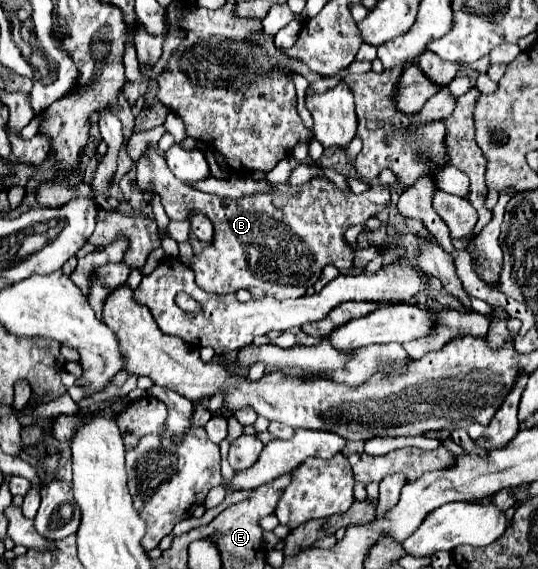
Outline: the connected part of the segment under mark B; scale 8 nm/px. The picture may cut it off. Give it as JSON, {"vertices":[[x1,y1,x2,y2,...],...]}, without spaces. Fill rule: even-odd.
{"vertices":[[149,148,137,162,137,186,139,190,155,188,172,221,185,221,189,214,203,212,213,222,213,244,191,262,203,290,227,294,247,288,255,298,273,294,277,300,303,296,327,264,337,266,341,274,357,272,355,248,345,242,345,232,355,224,365,224,391,204,391,192,383,184,375,182,363,194,343,194,327,178,315,178,297,188,275,184,275,194,229,200,179,182,155,148],[265,286,271,286,269,292]]}

